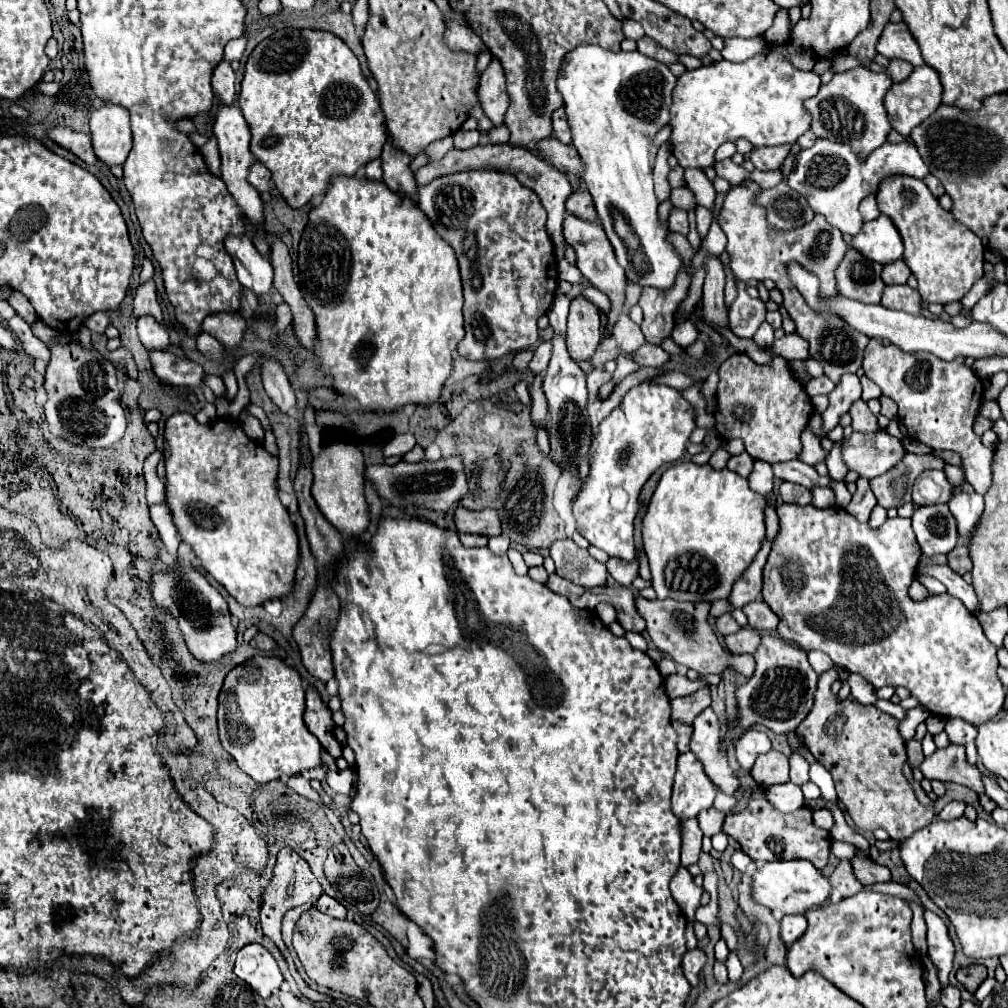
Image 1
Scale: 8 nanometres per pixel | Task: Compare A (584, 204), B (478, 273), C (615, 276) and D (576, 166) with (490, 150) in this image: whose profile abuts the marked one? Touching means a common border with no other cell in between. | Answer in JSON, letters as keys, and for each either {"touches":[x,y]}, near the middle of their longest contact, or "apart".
{"A":{"touches":[566,201]},"B":{"touches":[520,184]},"C":{"touches":[562,229]},"D":{"touches":[549,162]}}

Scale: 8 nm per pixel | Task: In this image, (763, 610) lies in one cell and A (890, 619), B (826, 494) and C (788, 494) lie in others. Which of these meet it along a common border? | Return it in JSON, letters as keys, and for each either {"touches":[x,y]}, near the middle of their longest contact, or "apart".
{"A":{"touches":[773,611]},"B":"apart","C":"apart"}

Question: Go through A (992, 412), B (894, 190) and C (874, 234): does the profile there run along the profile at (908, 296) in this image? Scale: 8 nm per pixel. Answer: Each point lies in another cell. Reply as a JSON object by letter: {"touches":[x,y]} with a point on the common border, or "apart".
{"A":"apart","B":{"touches":[920,295]},"C":"apart"}

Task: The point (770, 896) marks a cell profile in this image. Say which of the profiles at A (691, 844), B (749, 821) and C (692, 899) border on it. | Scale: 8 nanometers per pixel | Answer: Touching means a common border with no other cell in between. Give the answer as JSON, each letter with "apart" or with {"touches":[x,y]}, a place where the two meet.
{"A":"apart","B":{"touches":[792,859]},"C":"apart"}

